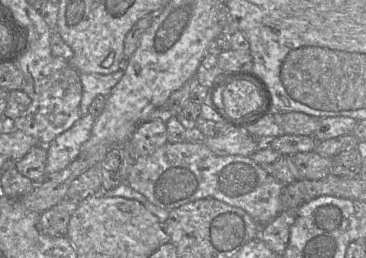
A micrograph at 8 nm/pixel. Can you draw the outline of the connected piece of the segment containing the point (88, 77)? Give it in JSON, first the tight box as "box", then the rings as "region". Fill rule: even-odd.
{"box":[79,60,128,116],"region":[[[124,60],[122,67],[112,74],[79,73],[82,83],[82,98],[79,105],[81,116],[88,113],[88,107],[97,95],[108,97],[113,87],[123,77],[128,60]]]}

